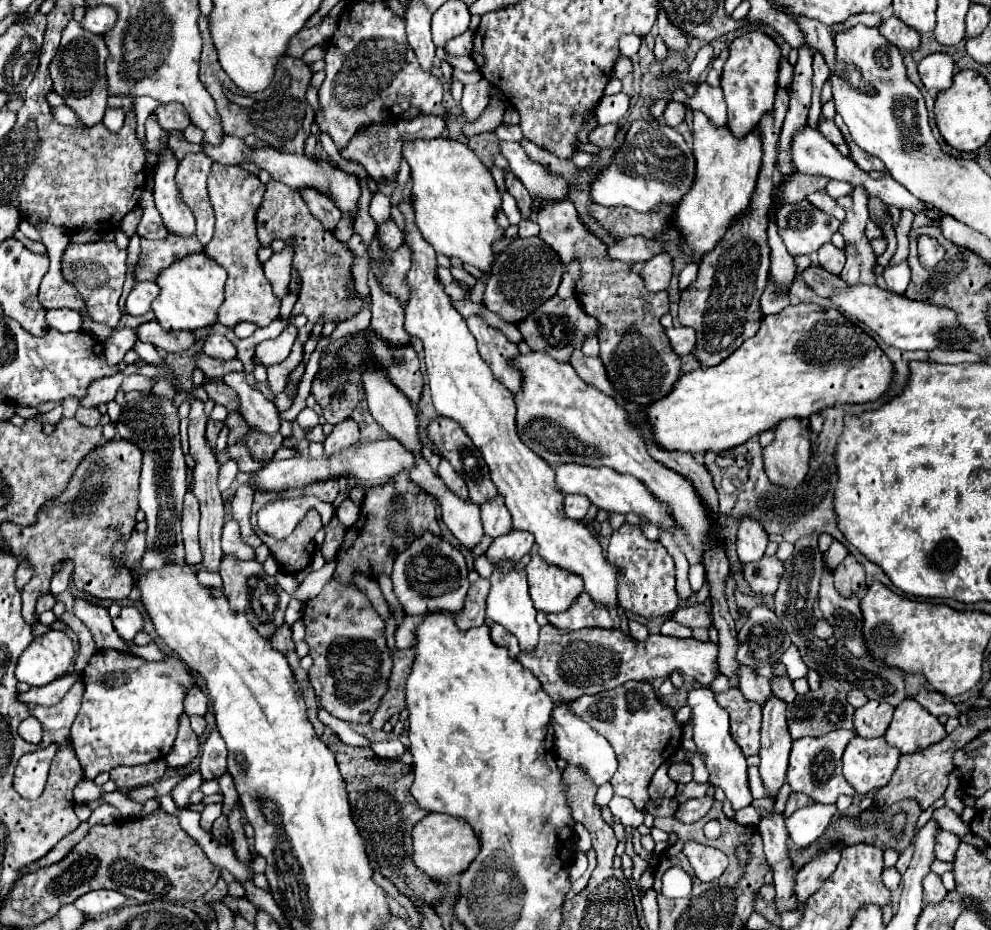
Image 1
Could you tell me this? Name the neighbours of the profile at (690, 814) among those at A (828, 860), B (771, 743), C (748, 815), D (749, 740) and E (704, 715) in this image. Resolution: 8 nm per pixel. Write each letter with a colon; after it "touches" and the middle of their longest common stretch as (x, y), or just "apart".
A: apart
B: apart
C: apart
D: apart
E: touches (692, 797)

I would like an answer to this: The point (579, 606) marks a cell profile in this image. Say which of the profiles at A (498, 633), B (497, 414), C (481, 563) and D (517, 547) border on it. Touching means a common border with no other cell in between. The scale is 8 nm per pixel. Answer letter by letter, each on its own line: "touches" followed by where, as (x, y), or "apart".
A: apart
B: touches (594, 601)
C: apart
D: apart

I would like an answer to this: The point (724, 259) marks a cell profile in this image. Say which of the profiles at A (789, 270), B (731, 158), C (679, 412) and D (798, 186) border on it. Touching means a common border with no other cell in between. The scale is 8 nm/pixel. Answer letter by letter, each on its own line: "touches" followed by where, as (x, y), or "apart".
A: touches (768, 244)
B: touches (759, 168)
C: touches (737, 348)
D: touches (771, 192)

